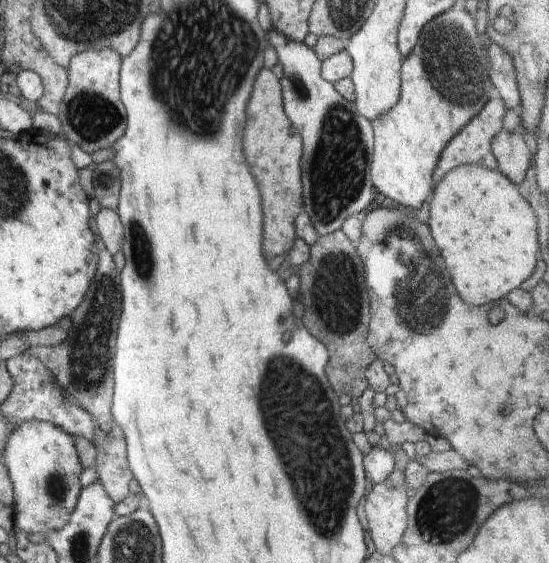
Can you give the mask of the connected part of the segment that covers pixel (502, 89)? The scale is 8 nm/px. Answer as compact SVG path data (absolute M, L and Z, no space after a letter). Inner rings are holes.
M488 44L490 61L490 80L495 86L496 94L503 100L505 108L515 108L520 104L520 92L515 74L513 58L497 44Z

